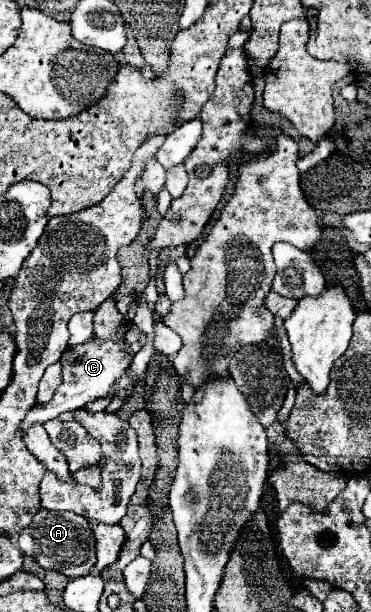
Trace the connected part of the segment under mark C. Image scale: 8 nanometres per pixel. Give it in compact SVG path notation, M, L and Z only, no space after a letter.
M122 324L116 334L110 340L100 340L96 336L90 336L84 344L78 344L76 348L70 348L64 352L64 356L60 358L62 364L62 384L52 396L52 400L48 404L36 404L28 416L22 422L22 430L34 426L34 424L44 424L46 420L58 418L64 412L72 412L72 410L80 410L86 404L98 400L98 398L114 398L116 392L124 390L128 396L132 394L134 386L138 384L138 378L128 376L128 368L132 364L132 358L136 356L136 352L142 348L140 346L140 336L144 332L134 324Z

